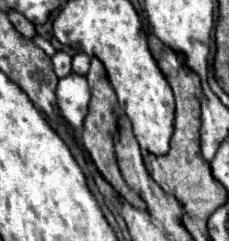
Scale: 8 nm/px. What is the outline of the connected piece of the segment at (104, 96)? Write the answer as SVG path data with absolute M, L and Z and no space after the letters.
M92 58L90 64L90 72L88 72L88 84L90 84L90 92L92 92L92 100L90 100L90 108L88 108L88 116L84 120L84 132L82 132L82 144L88 150L90 158L94 160L96 168L100 170L100 174L114 186L114 190L124 196L132 206L146 210L146 204L140 196L136 196L130 186L124 182L124 178L120 176L118 164L116 164L116 156L114 156L114 132L116 132L116 116L114 116L114 108L116 108L116 92L108 82L104 64L98 58Z

